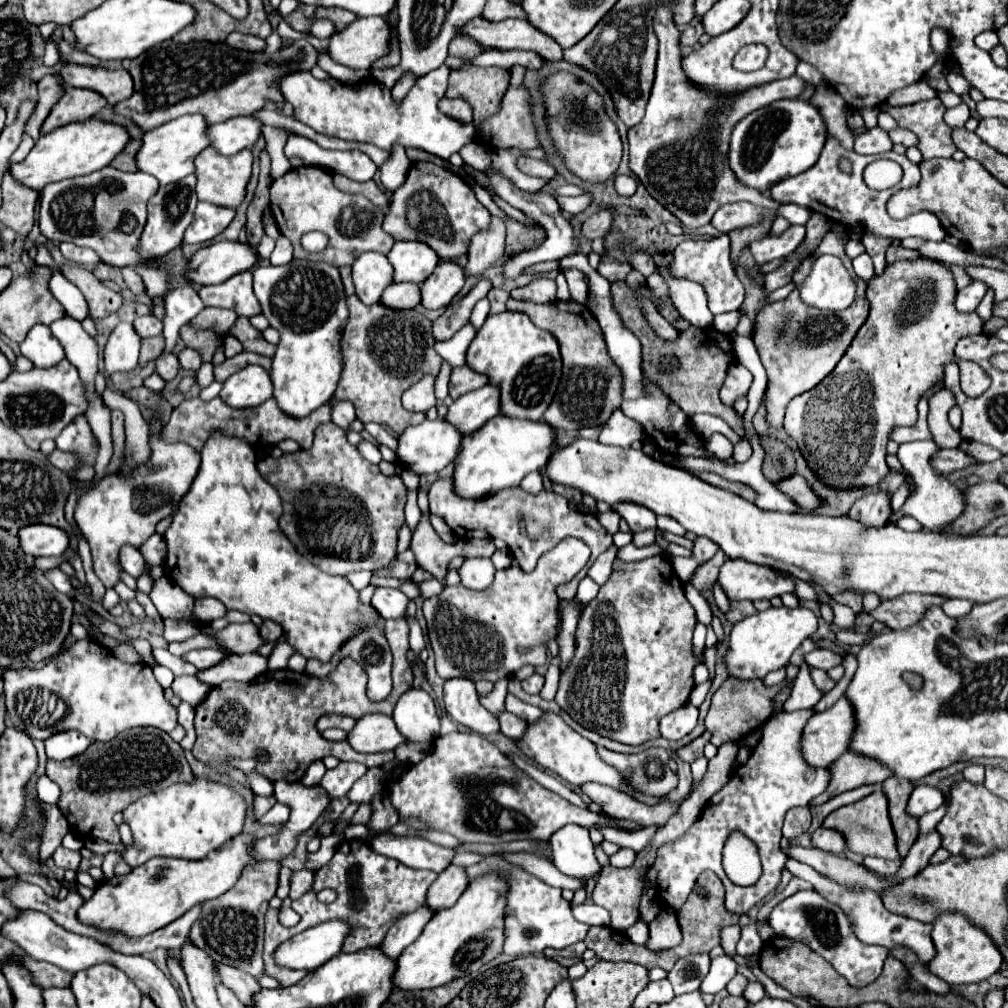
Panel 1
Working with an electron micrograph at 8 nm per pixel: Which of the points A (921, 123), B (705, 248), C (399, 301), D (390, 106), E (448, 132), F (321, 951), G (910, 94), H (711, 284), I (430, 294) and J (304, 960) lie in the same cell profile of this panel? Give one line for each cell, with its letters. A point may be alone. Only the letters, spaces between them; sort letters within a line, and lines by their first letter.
A
B H
C
D E
F J
G
I

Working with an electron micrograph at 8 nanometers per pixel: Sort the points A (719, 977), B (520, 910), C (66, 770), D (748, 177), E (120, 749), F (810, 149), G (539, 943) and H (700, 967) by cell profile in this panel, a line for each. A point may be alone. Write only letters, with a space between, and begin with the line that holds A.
A
B G
C E
D F
H

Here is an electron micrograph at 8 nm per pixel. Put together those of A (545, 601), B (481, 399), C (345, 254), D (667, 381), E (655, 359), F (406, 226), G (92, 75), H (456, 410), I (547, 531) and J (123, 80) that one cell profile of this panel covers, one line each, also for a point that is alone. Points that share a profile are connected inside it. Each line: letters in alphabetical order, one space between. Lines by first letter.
A
B H
C
D E
F
G J
I

